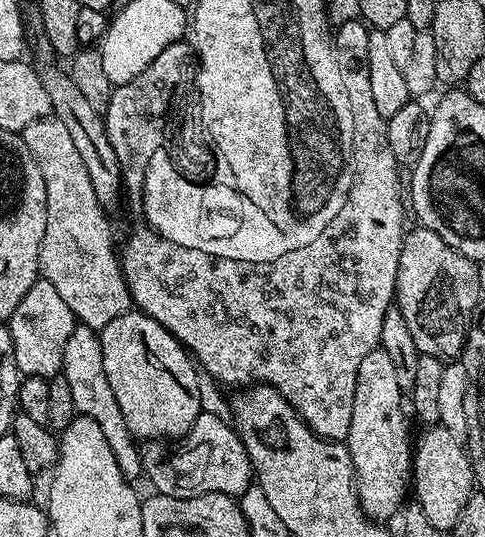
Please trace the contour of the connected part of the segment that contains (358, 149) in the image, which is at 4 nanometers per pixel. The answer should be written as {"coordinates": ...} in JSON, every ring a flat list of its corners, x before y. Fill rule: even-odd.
{"coordinates":[[356,21,343,23,338,30,336,27,333,34,333,48,337,52,337,63,343,76,343,88,347,92,347,104,351,104,351,124,353,125,353,183,347,192,347,200,343,200,343,208,339,208,339,216,335,216,335,220,331,220,331,224,327,224,327,228,323,228,323,232,319,232,319,236,315,236,315,240,311,240,311,244,303,244,303,248,295,248,295,252,287,252,287,256,279,256,274,262,256,262,253,266,241,266,241,270,237,270,239,260,230,258,229,274,225,274,225,262,213,262,213,266,209,266,209,262,205,262,205,258,181,258,181,250,173,250,173,254,177,254,177,258,133,258,133,246,123,246,123,253,119,258,121,270,125,273,125,283,129,286,132,305,140,313,151,316,156,322,163,324,163,328,167,328,167,332,171,332,171,336,175,336,178,342,189,351,195,359,196,365,204,373,206,370,215,381,222,382,225,386,243,386,239,388,249,388,254,384,274,386,293,405,298,416,318,436,328,438,331,442,345,442,351,429,359,364,369,352,378,349,381,345,383,316,387,314,395,300,401,239,407,233,407,225,405,226,407,206,406,203,405,206,401,203,401,194,403,198,402,171,395,160,395,152,391,152,391,144,387,140,387,119,379,116,379,111,375,108,374,96,371,93,371,76,367,64,370,27,364,21],[137,266,149,266,149,270,141,270,141,274,137,274],[205,270,213,270,213,278,205,278]]}

